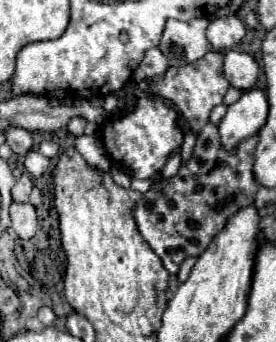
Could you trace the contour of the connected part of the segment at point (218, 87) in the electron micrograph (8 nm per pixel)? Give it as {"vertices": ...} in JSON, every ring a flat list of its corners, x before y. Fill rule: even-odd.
{"vertices":[[210,51,196,63,188,63,182,67,168,67,160,79,150,83,150,93,158,95,166,101,172,101,174,107,180,111,180,115,188,121,190,129,194,133,198,133,208,123,212,107,222,103,222,99,230,87,222,75,222,63,224,63,224,55,220,51]]}

